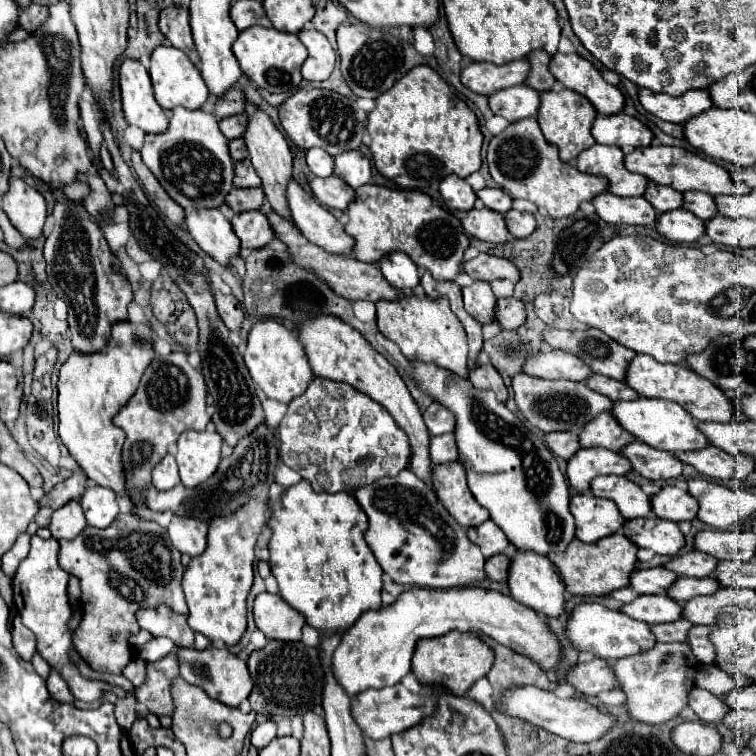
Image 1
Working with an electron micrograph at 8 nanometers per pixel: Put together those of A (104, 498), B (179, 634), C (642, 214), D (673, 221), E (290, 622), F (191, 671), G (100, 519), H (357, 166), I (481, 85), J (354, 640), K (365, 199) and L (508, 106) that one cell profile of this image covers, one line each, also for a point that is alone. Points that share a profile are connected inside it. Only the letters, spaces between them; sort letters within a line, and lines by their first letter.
A G
B
C
D
E
F
H
I
J
K
L

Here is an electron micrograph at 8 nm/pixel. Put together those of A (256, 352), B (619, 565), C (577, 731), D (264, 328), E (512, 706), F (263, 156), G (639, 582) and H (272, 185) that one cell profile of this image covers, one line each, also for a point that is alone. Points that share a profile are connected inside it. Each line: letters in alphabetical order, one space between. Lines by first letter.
A D
B
C E
F H
G

